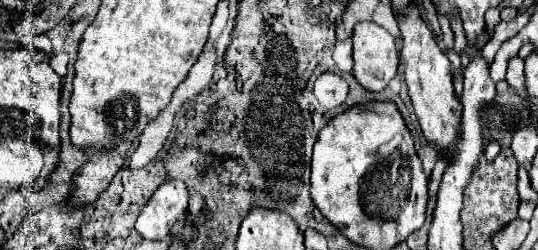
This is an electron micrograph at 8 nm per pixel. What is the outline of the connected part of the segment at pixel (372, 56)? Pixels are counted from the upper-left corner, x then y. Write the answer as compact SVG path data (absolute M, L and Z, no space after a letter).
M357 23L353 27L353 75L357 83L379 93L397 75L397 41L377 23Z

